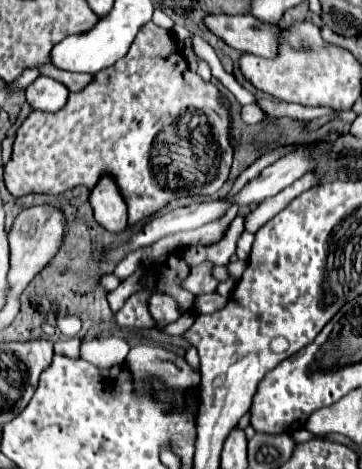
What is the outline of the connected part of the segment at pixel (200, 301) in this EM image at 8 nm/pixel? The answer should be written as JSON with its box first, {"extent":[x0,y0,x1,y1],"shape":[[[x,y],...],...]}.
{"extent":[193,292,227,314],"shape":[[[213,292],[213,294],[201,294],[193,302],[193,312],[195,314],[211,314],[211,312],[223,308],[225,304],[227,304],[227,298],[219,296],[217,292]]]}

